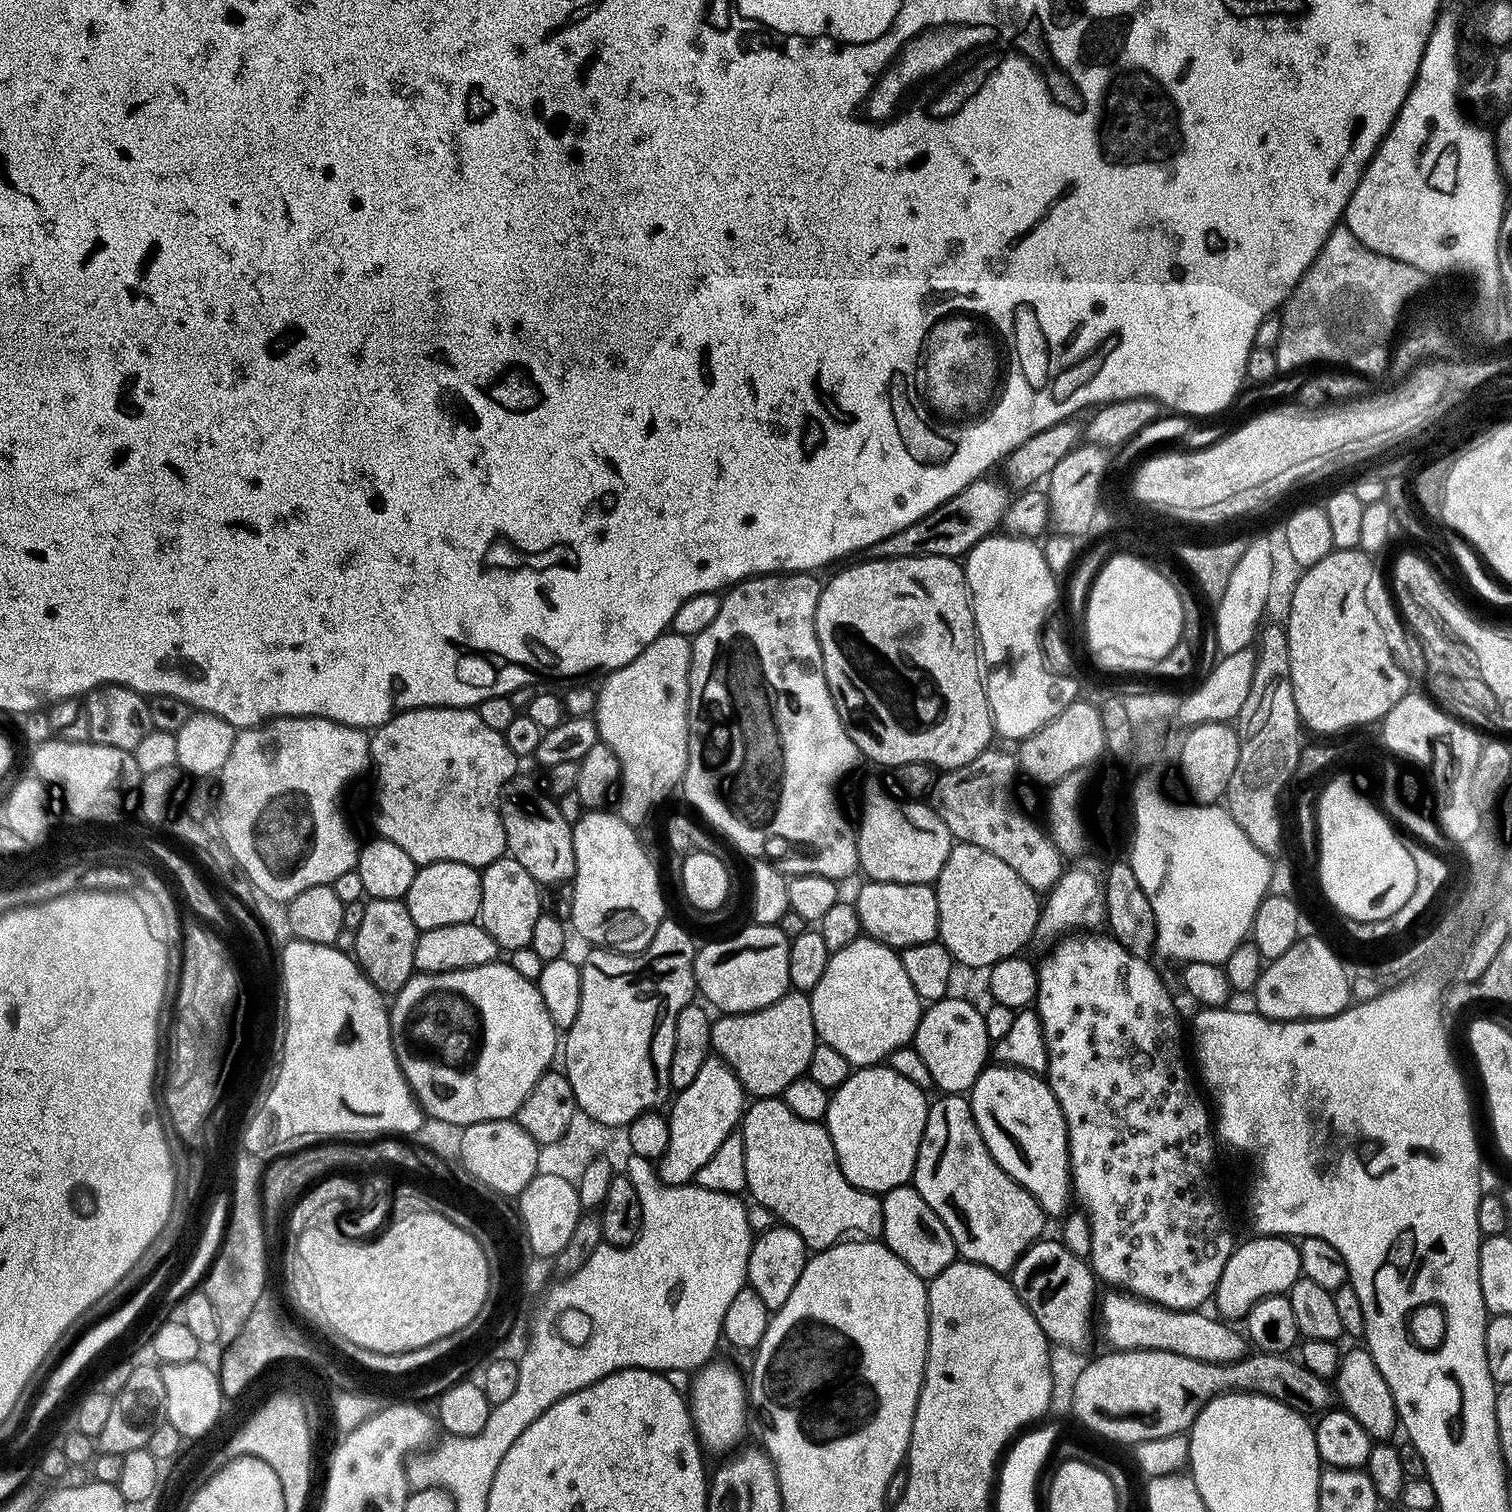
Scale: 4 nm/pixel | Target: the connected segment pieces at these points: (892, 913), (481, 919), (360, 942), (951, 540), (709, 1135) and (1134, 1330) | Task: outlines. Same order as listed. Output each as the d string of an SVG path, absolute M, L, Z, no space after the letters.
M864 882L854 898L860 927L865 937L897 950L937 939L938 898L932 884L881 884Z
M507 854L482 869L478 923L484 927L486 934L490 934L490 938L494 938L500 949L511 953L531 945L534 924L542 913L540 892L541 885L530 878L530 874L526 874L526 869L517 860Z
M373 900L364 905L362 922L356 929L356 950L354 959L364 972L364 977L382 994L395 994L406 986L406 982L414 971L414 946L418 929L414 926L414 918L410 918L410 910L403 900Z
M992 478L970 482L970 486L954 494L954 498L950 498L930 514L918 518L918 522L910 522L910 526L890 534L890 538L882 538L882 542L878 542L870 549L871 559L889 560L919 556L967 557L968 551L974 545L993 535L1001 527L1001 520L1010 503L1008 484L1004 482L999 484L996 480L988 479Z
M712 1054L709 1055L706 1062L702 1062L702 1070L698 1070L694 1082L690 1082L690 1086L681 1088L675 1093L670 1104L671 1108L672 1112L667 1113L670 1142L666 1146L666 1154L661 1156L658 1161L658 1171L665 1184L686 1184L695 1181L698 1170L702 1170L702 1166L706 1166L706 1162L710 1162L710 1158L714 1158L714 1150L718 1150L718 1146L722 1146L722 1142L726 1142L726 1138L731 1132L737 1131L746 1111L746 1093L738 1082L734 1070L730 1070L726 1061Z
M1108 1290L1098 1304L1098 1332L1104 1335L1109 1349L1149 1348L1173 1351L1202 1363L1232 1364L1243 1360L1250 1352L1250 1341L1243 1331L1235 1332L1231 1323L1215 1315L1203 1316L1203 1311L1176 1312L1151 1304L1123 1290Z

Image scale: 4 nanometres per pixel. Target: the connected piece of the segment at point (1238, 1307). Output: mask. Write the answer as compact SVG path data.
M1259 1234L1253 1237L1253 1240L1248 1240L1245 1244L1237 1243L1233 1247L1222 1270L1222 1278L1218 1278L1214 1293L1214 1305L1216 1304L1217 1308L1215 1311L1228 1322L1243 1321L1250 1306L1254 1306L1254 1302L1262 1298L1286 1294L1302 1275L1299 1247L1289 1237Z

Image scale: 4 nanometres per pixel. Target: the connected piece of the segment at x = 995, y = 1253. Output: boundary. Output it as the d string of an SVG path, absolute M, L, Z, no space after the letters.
M940 1094L928 1105L926 1130L918 1150L916 1168L912 1172L911 1183L926 1198L930 1210L942 1218L950 1238L954 1238L957 1253L972 1264L981 1264L995 1272L1011 1273L1012 1267L1022 1258L1024 1251L1045 1235L1046 1217L1038 1202L1014 1178L1010 1178L994 1162L986 1142L974 1122L972 1105L964 1094Z

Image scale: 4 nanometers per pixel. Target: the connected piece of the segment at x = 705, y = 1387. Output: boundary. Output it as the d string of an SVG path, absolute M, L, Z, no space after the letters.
M716 1360L713 1364L705 1363L695 1373L690 1385L690 1411L701 1449L708 1451L709 1448L712 1452L724 1452L723 1454L739 1449L744 1427L748 1424L748 1408L750 1409L750 1392L745 1377L744 1380L740 1377L740 1372L734 1365Z

